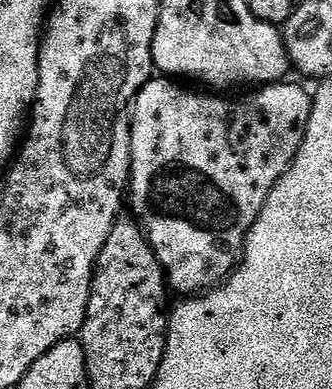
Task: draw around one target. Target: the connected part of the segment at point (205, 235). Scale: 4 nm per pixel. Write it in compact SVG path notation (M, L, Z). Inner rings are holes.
M154 77L147 83L141 84L136 92L137 100L133 103L133 128L129 131L129 171L127 170L127 195L133 198L133 211L141 228L145 230L147 241L159 257L161 267L165 271L165 278L168 286L174 292L178 291L178 296L193 297L198 293L204 293L222 283L229 278L237 269L237 264L241 261L241 252L247 241L247 233L251 233L251 225L263 213L263 205L275 189L275 185L287 173L287 169L295 161L299 153L299 145L303 145L303 137L307 133L307 125L311 121L313 112L313 95L305 92L297 83L282 81L262 86L254 95L249 95L246 99L220 99L220 94L205 93L200 95L197 91L188 91L185 87L180 87L180 82L169 77Z

